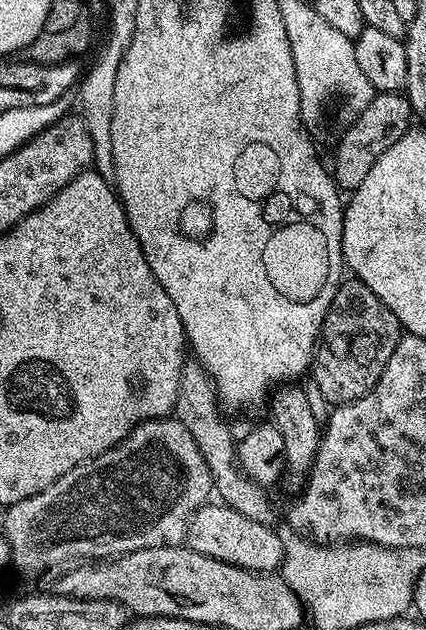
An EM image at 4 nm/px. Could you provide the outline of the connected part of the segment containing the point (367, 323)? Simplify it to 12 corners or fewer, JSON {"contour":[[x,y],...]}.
{"contour":[[368,285],[338,286],[313,386],[332,405],[380,381],[404,328]]}

